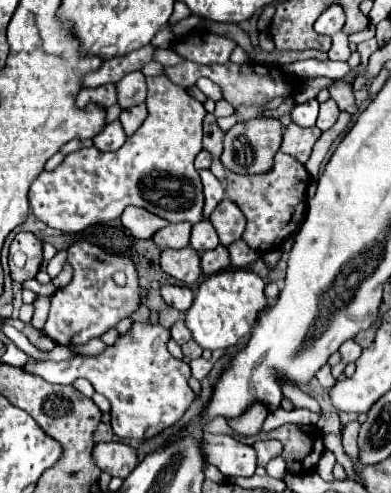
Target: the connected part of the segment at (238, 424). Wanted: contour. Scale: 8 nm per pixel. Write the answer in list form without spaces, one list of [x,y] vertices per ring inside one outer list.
[[[255,403],[255,405],[249,407],[239,419],[231,419],[231,421],[229,421],[229,427],[231,427],[235,433],[245,435],[245,437],[257,435],[257,433],[261,433],[261,427],[263,427],[267,415],[269,415],[269,409],[267,409],[265,405],[261,405],[261,403]]]

